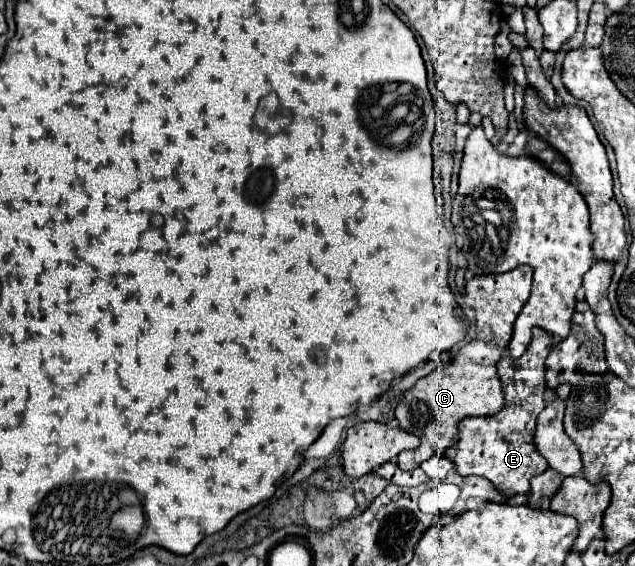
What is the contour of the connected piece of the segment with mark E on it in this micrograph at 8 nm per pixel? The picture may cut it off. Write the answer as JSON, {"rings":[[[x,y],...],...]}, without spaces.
{"rings":[[[533,328],[533,340],[521,358],[503,356],[497,364],[499,378],[503,382],[505,406],[501,412],[485,418],[465,418],[459,422],[459,442],[445,450],[445,456],[455,464],[455,470],[461,476],[483,476],[491,480],[503,494],[527,494],[529,480],[533,472],[545,468],[545,460],[539,456],[533,434],[537,416],[545,408],[545,360],[553,346],[553,336],[541,328]]]}

